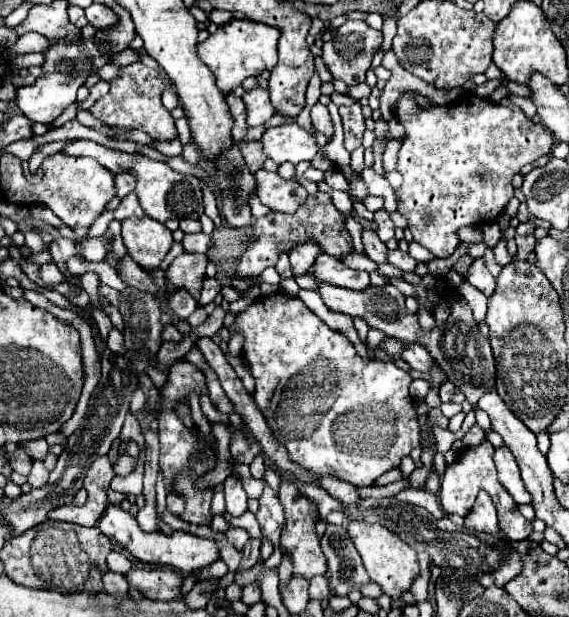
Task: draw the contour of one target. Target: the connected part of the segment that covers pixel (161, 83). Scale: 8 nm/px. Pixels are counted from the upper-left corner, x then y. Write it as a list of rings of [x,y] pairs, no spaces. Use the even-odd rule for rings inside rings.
[[[132,63],[122,67],[120,77],[110,83],[110,93],[100,97],[88,111],[100,119],[104,125],[118,125],[126,129],[142,129],[156,141],[170,141],[176,137],[176,127],[172,115],[164,109],[160,95],[166,89],[168,79],[164,79],[158,71],[148,69],[142,63]]]

